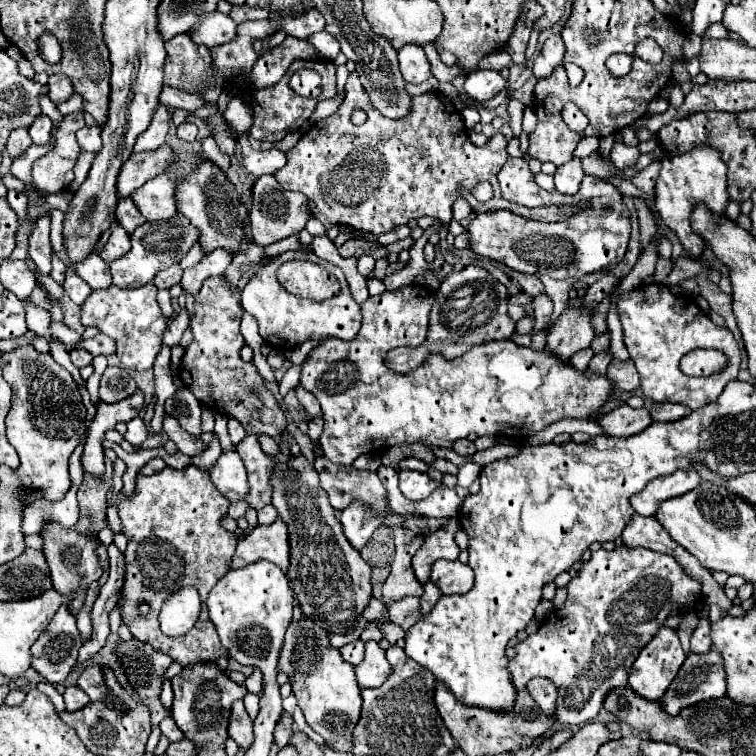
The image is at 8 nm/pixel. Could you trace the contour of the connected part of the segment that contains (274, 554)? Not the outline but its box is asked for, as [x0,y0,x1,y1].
[232,518,290,572]

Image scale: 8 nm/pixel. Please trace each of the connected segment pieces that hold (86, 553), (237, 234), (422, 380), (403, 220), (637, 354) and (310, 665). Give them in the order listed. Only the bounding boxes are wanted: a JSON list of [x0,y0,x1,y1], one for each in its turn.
[[40,476,110,614],[176,162,248,254],[300,284,612,466],[274,72,576,234],[618,284,740,410],[278,614,362,754]]

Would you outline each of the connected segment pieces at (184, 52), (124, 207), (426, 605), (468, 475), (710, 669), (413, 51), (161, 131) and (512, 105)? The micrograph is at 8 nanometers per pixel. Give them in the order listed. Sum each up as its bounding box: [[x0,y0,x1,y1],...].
[[164,34,212,92],[114,198,146,234],[422,582,442,616],[458,462,482,486],[658,650,726,716],[398,44,432,84],[134,104,170,152],[508,98,524,138]]

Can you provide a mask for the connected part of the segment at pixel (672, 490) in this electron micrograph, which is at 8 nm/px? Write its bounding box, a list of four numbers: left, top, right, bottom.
[630,470,700,516]

